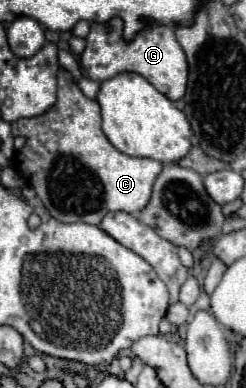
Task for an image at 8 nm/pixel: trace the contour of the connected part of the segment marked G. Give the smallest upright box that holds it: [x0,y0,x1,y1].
[80,17,188,101]

